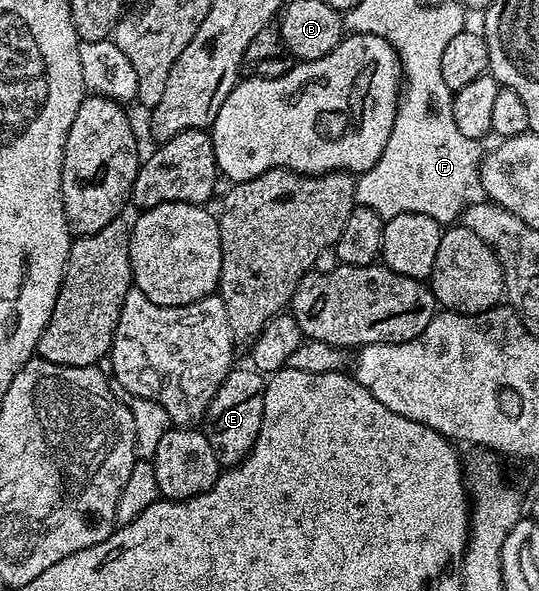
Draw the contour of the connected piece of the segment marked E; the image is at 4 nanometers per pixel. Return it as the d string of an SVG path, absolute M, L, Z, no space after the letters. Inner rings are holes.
M254 367L246 368L232 368L221 383L217 395L213 395L207 416L201 422L202 432L209 439L209 447L213 447L213 455L217 455L223 467L244 461L261 431L261 419L265 411L265 377Z

